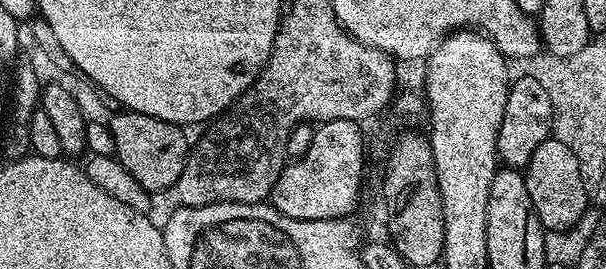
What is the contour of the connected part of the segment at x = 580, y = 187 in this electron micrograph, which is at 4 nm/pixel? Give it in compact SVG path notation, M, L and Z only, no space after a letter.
M553 136L546 138L544 144L532 152L532 160L524 167L524 177L528 196L532 196L532 208L538 214L543 231L567 232L583 221L581 218L588 209L584 181L580 176L579 161L567 145Z

